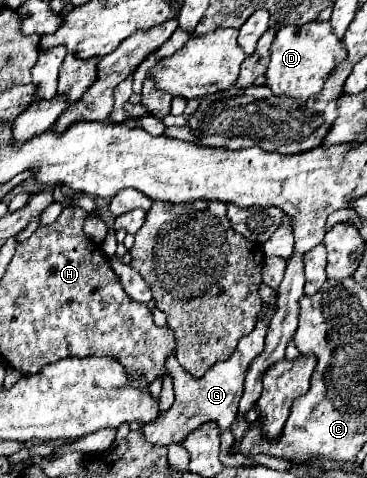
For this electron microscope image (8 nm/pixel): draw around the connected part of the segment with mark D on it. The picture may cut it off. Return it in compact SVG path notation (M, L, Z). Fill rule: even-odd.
M309 22L303 26L283 26L277 30L275 40L271 44L271 58L265 72L265 86L273 90L275 96L289 96L297 102L305 102L313 94L317 94L327 80L327 76L335 70L339 58L345 58L343 42L331 32L329 22Z

